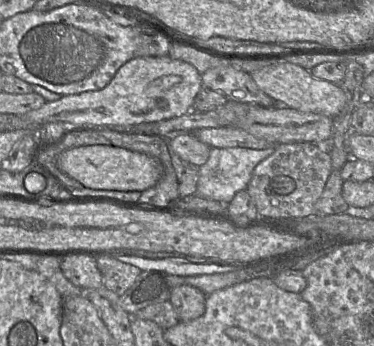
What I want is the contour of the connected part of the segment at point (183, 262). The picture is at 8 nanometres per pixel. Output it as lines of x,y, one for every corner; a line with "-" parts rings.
115,255
122,262
132,264
141,271
164,271
177,276
192,276
197,274
211,274
230,272
239,269
236,265
220,265
214,263
192,263
186,259
150,259
134,255

